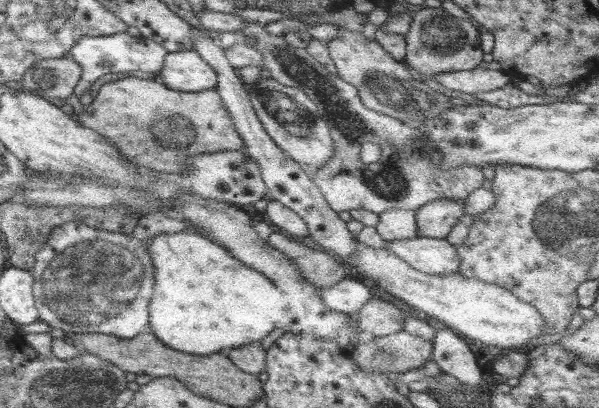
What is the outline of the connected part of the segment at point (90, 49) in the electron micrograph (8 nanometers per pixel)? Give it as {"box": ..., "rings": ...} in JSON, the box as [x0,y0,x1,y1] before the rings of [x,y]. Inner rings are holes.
{"box":[71,32,169,97],"rings":[[[119,32],[110,36],[83,36],[71,48],[72,58],[81,66],[81,78],[75,87],[74,95],[80,97],[93,86],[101,76],[111,72],[144,71],[157,73],[162,70],[164,57],[169,53],[160,43],[149,38],[134,37],[127,32]]]}

